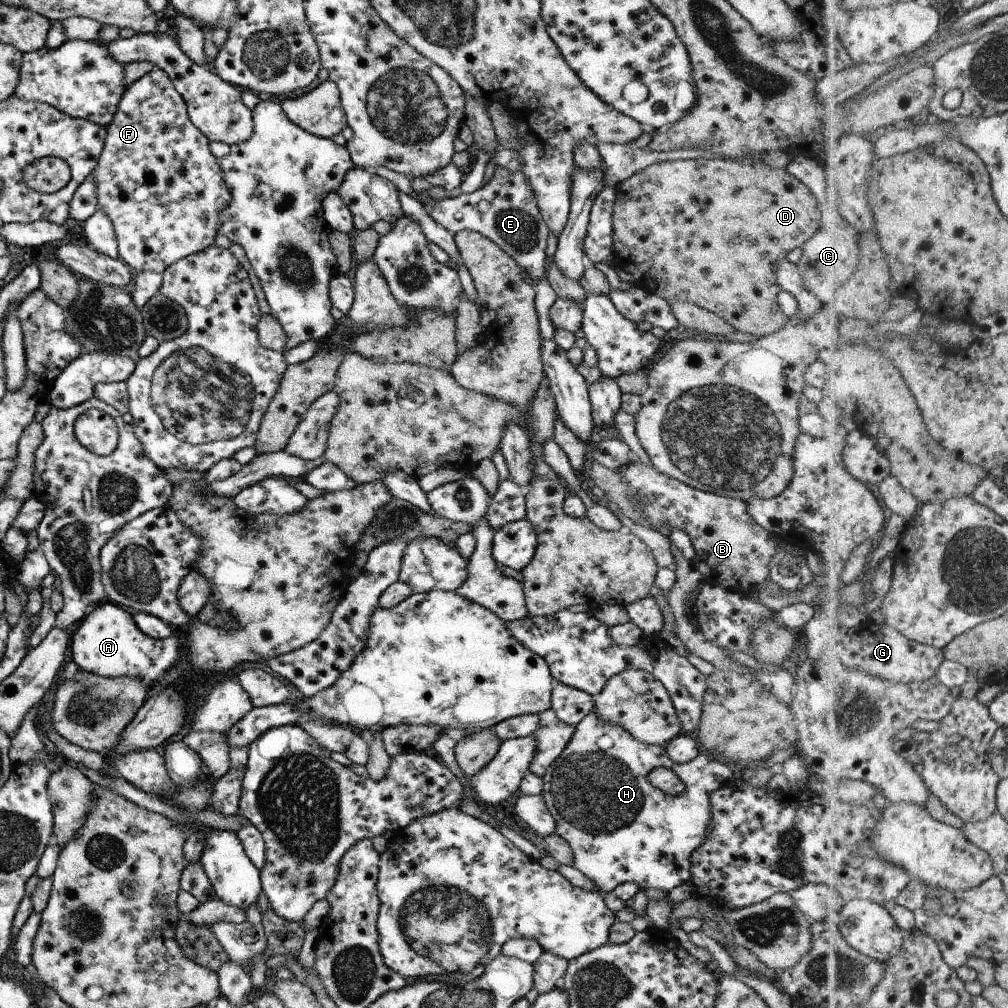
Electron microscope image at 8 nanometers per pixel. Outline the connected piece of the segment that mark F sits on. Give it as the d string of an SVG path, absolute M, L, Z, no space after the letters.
M152 68L147 74L140 76L123 91L118 107L113 113L111 122L105 126L106 135L95 168L90 172L89 180L95 184L96 206L102 209L103 214L110 220L115 238L119 259L123 261L133 272L159 273L161 274L170 264L177 262L184 256L202 251L213 245L213 240L220 228L220 213L227 206L230 194L222 179L222 172L216 159L209 150L209 141L205 138L188 119L186 106L169 77L157 68Z

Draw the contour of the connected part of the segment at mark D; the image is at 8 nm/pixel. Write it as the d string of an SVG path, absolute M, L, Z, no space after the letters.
M724 159L663 161L645 167L619 183L615 187L615 194L611 213L611 228L612 248L617 256L615 266L618 271L634 279L632 284L643 290L655 292L658 297L663 297L665 300L673 298L673 300L693 303L699 308L716 314L720 319L729 323L735 331L747 332L747 334L753 334L753 336L763 337L774 333L788 321L776 301L776 296L780 291L775 276L776 266L780 260L785 258L785 254L789 250L801 247L808 238L811 238L811 235L815 234L828 221L825 211L821 207L821 200L815 198L807 190L807 187L798 181L796 175L790 175L783 168L774 169L761 163L743 164Z

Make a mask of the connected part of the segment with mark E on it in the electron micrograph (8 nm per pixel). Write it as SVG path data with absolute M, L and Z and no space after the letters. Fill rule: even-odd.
M449 163L430 175L409 178L411 190L422 201L423 208L430 216L435 217L436 223L454 233L463 229L475 231L494 242L505 254L508 254L529 276L537 282L543 274L545 239L548 228L543 222L536 200L521 171L510 172L506 166L497 164L488 182L482 184L472 193L461 193L456 197L441 200L431 199L427 190L432 186L448 187L460 183L462 173L454 164ZM485 200L487 210L481 212L477 202Z

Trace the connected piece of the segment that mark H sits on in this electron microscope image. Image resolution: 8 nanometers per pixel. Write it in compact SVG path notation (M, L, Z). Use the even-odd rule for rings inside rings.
M593 708L574 726L573 734L570 741L565 745L561 754L545 769L541 787L541 798L544 800L545 806L549 814L553 817L555 823L554 833L559 835L570 848L572 859L569 866L577 869L585 878L588 878L596 888L603 894L613 890L622 882L632 882L639 889L657 888L669 892L677 886L686 885L690 877L688 868L690 865L690 854L703 842L706 836L706 829L710 822L710 794L720 786L723 786L728 780L733 778L732 770L723 762L715 760L707 752L700 751L699 754L687 763L675 764L664 751L664 745L650 745L639 742L633 738L631 734L621 728L618 724L603 723L596 715L596 708ZM657 767L663 767L672 770L675 776L683 783L684 789L677 796L665 794L659 789L653 788L652 784L647 780L647 773Z

